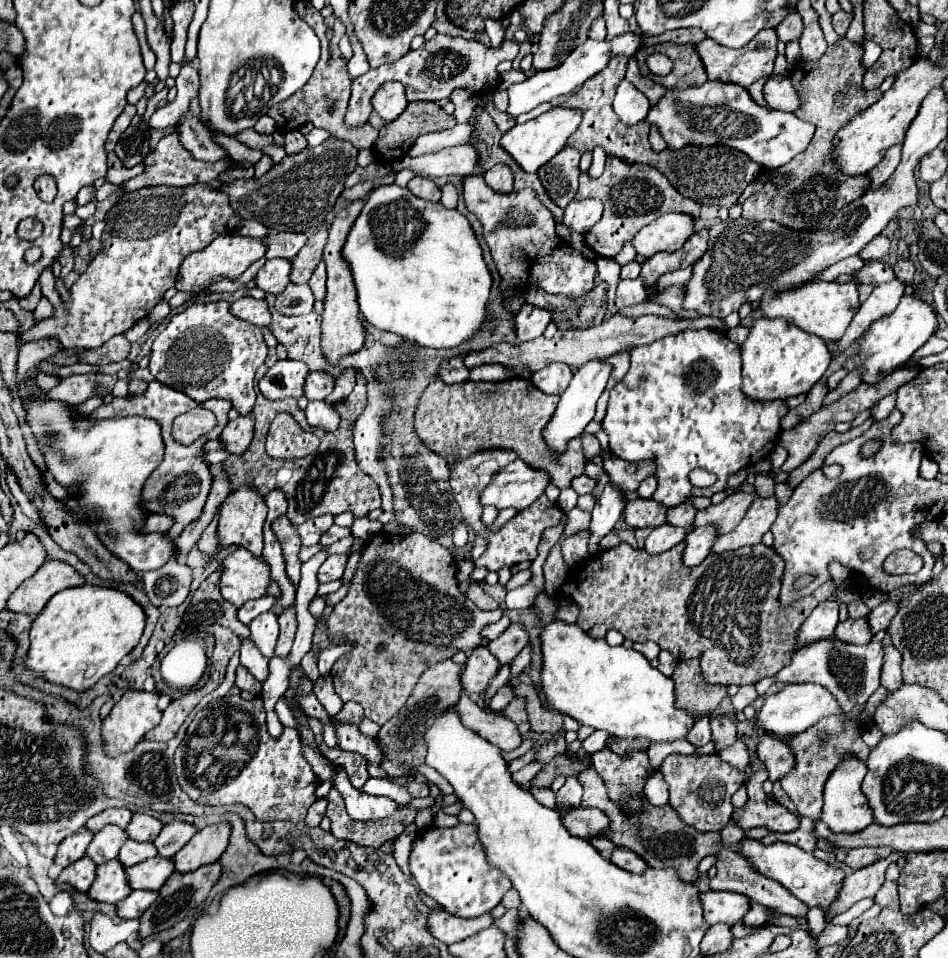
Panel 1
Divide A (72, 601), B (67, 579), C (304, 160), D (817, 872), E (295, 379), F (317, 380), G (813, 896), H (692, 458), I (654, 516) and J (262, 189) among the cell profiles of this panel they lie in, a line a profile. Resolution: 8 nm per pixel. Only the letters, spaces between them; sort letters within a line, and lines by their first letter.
A
B
C J
D G
E
F
H
I

